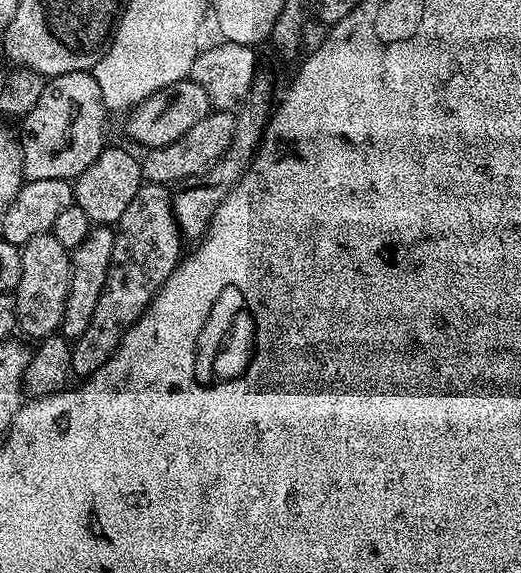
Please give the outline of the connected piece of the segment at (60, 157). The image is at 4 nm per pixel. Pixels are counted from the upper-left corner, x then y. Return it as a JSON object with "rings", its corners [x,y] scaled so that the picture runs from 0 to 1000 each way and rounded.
{"rings":[[[146,124],[100,133],[83,162],[75,162],[67,190],[60,190],[60,197],[52,197],[36,215],[48,312],[146,312],[205,255],[202,206],[205,195],[190,162],[190,141],[182,141],[177,127]]]}

